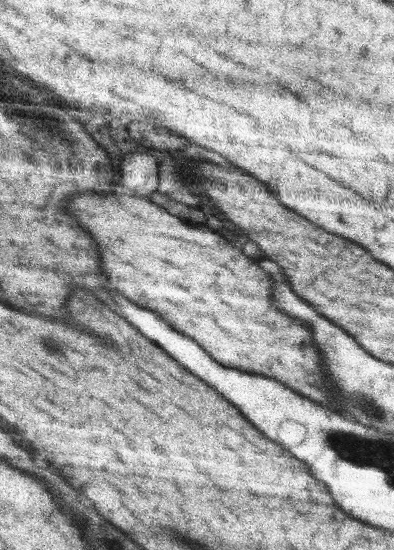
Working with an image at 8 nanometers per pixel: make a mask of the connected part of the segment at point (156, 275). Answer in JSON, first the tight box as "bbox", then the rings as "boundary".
{"bbox":[66,194,334,410],"boundary":[[[78,194],[66,202],[66,214],[74,220],[78,218],[78,224],[94,236],[94,242],[98,242],[100,268],[114,290],[122,290],[122,294],[138,306],[146,306],[162,314],[170,326],[200,344],[216,362],[242,371],[250,370],[254,374],[266,374],[266,377],[278,379],[298,394],[334,410],[330,392],[326,392],[328,388],[322,384],[318,352],[310,342],[310,330],[274,308],[268,298],[268,276],[264,276],[238,248],[214,234],[210,227],[186,226],[186,222],[154,204],[148,197],[137,195]]]}

